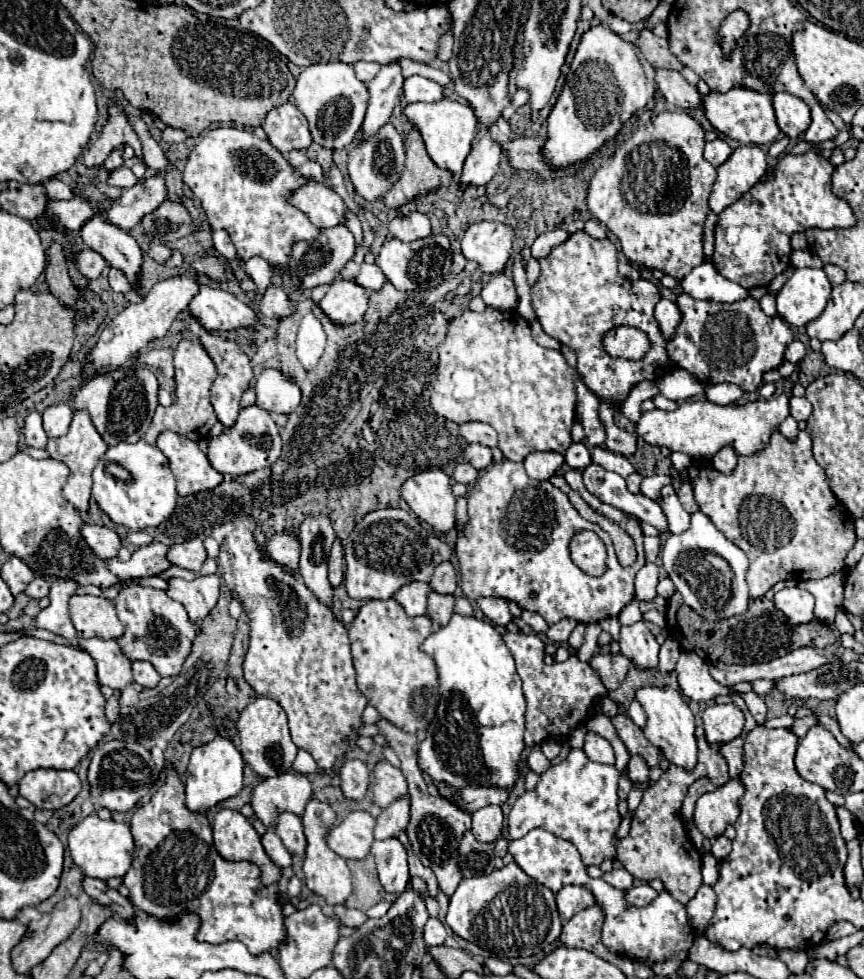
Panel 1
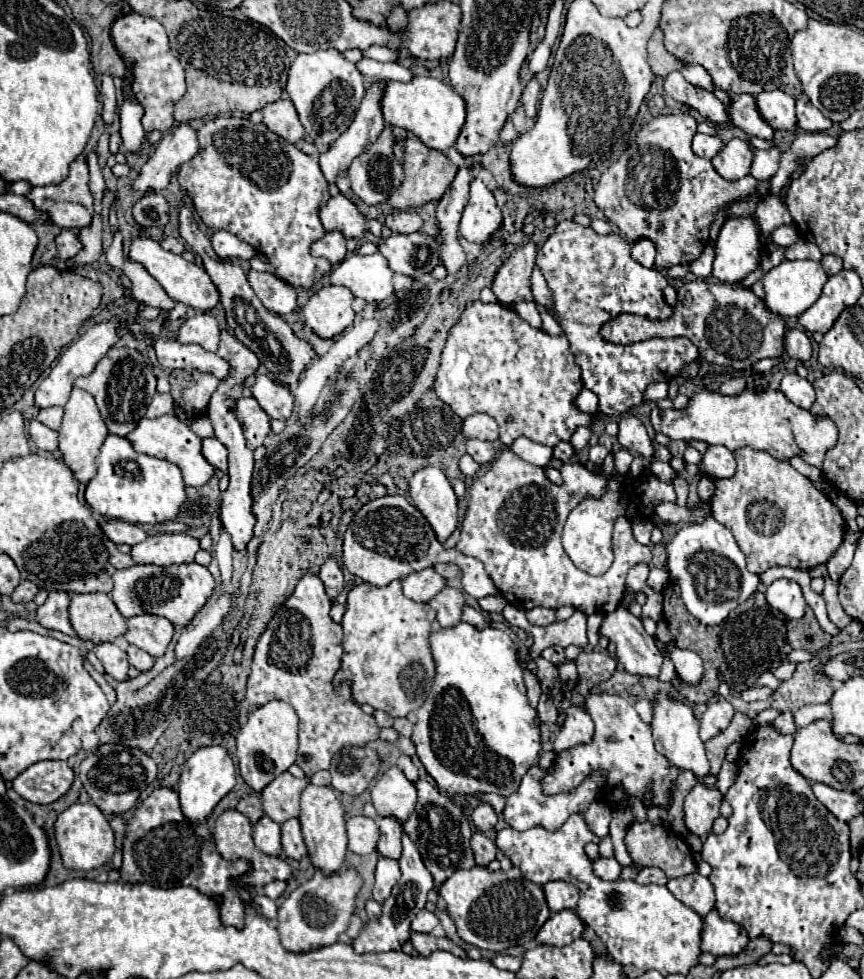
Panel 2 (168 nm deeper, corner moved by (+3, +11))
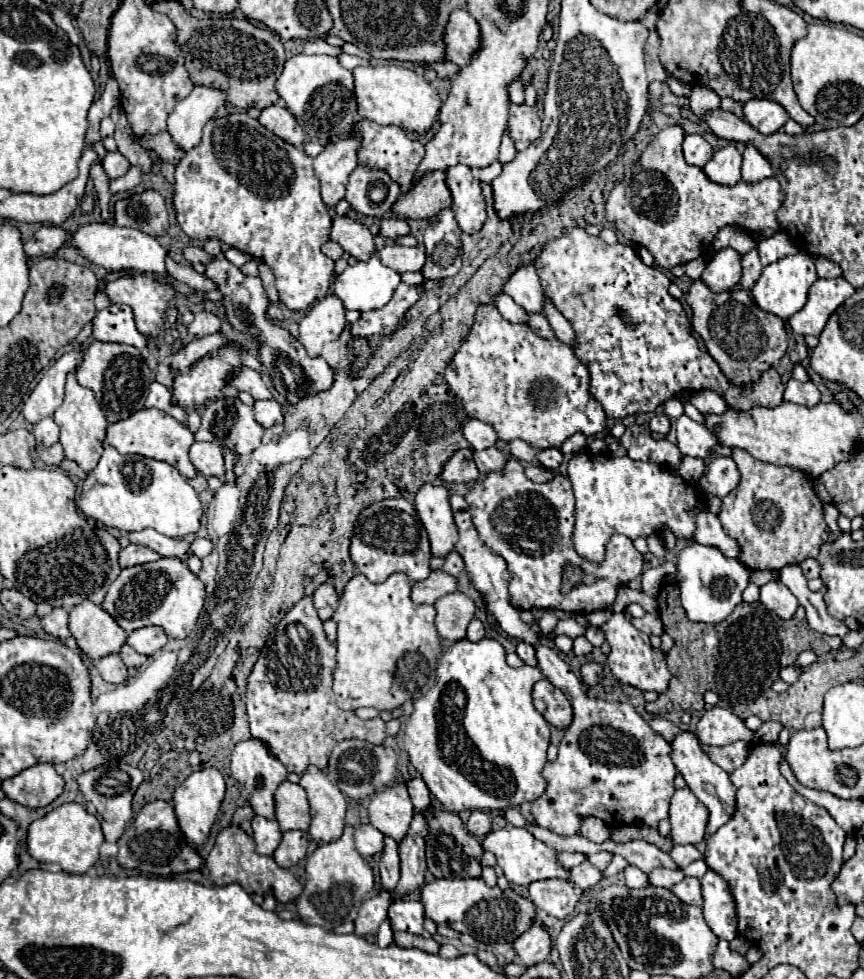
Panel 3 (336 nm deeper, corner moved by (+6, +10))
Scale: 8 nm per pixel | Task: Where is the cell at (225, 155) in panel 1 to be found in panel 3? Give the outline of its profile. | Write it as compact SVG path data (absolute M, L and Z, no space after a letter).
M236 111L226 117L214 117L204 125L202 141L186 151L186 157L176 165L176 219L190 239L206 241L220 239L256 259L270 265L280 301L290 311L306 311L314 301L326 297L334 279L334 261L320 247L330 241L332 217L320 197L320 181L314 173L314 159L302 149L276 137L252 119L246 111Z

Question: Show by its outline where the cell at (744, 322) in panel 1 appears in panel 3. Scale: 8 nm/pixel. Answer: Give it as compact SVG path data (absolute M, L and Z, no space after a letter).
M694 281L686 299L694 311L694 319L692 319L694 331L704 339L708 353L714 357L714 361L718 363L718 367L722 369L726 379L730 379L732 385L746 387L750 383L756 383L764 371L774 367L774 363L778 363L784 357L786 347L788 347L788 335L784 329L784 321L774 313L762 311L748 295L746 295L746 303L744 303L744 297L742 297L742 301L738 301L734 291L726 291L726 293L718 295L718 293L712 293L702 281Z

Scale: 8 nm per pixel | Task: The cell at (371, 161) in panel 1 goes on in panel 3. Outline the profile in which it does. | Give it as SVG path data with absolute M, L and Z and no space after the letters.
M356 167L346 185L346 201L350 207L366 217L388 215L394 201L400 197L400 185L384 171Z

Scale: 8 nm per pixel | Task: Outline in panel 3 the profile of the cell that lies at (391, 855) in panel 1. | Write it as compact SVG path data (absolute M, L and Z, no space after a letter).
M380 891L376 897L372 899L366 899L358 911L358 917L354 921L354 927L356 927L356 935L360 937L366 937L366 935L376 935L378 933L378 927L382 921L386 921L388 913L388 905L392 901L392 895L388 891Z

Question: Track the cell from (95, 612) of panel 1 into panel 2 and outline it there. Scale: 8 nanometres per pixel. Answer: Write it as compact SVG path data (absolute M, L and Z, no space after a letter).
M103 592L73 594L73 596L71 596L71 604L69 604L69 618L71 618L73 630L77 632L77 636L83 638L83 640L91 640L93 644L111 642L111 640L119 638L121 634L125 634L125 630L127 630L125 618L123 618L121 612L117 610L115 602L111 600L109 594L103 594Z

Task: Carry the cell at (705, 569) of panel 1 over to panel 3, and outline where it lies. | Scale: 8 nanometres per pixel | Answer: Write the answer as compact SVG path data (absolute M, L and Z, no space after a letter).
M690 543L686 549L682 549L676 567L676 579L682 591L682 605L690 621L718 625L732 613L738 603L742 603L742 593L750 583L744 565L740 565L736 559L724 557L722 551L718 551L716 547L706 547L700 543Z

